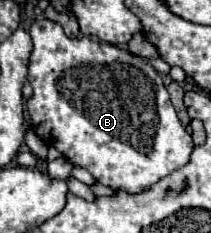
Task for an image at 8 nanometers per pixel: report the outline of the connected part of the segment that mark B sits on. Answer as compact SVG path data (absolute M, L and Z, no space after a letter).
M39 20L39 22L33 22L31 26L31 38L33 38L33 50L31 50L31 58L29 58L29 82L33 86L33 96L27 100L27 112L31 116L31 124L35 126L35 132L39 136L43 136L47 140L47 134L53 142L53 146L63 154L67 156L67 160L71 160L75 166L81 166L85 170L89 170L97 182L113 188L113 190L127 190L129 194L139 194L139 192L145 192L149 190L155 182L159 182L161 178L169 176L171 172L175 172L177 168L185 166L189 162L189 156L193 152L193 140L191 140L191 134L187 134L187 130L181 126L177 114L175 114L175 108L173 104L169 102L169 94L163 86L163 80L161 76L157 74L155 68L151 68L143 58L119 48L119 46L113 46L113 44L103 44L99 40L91 40L91 38L67 38L63 28L57 24L57 22L51 22L51 20Z

